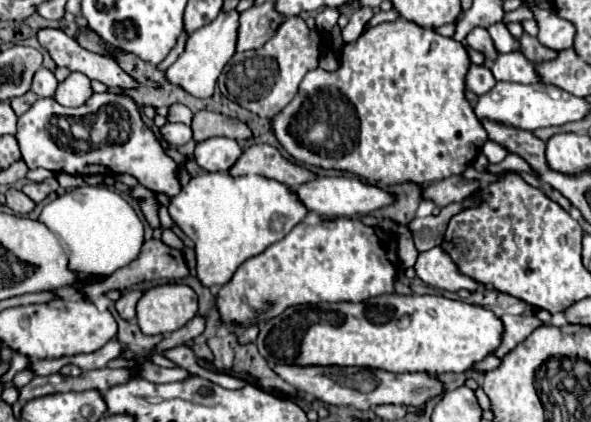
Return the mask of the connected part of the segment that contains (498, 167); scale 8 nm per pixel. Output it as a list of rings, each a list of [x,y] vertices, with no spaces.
[[[509,153],[506,158],[498,163],[498,164],[491,164],[488,166],[488,173],[497,174],[503,171],[524,171],[527,172],[536,178],[539,179],[538,175],[534,173],[533,169],[520,157],[514,153]]]

